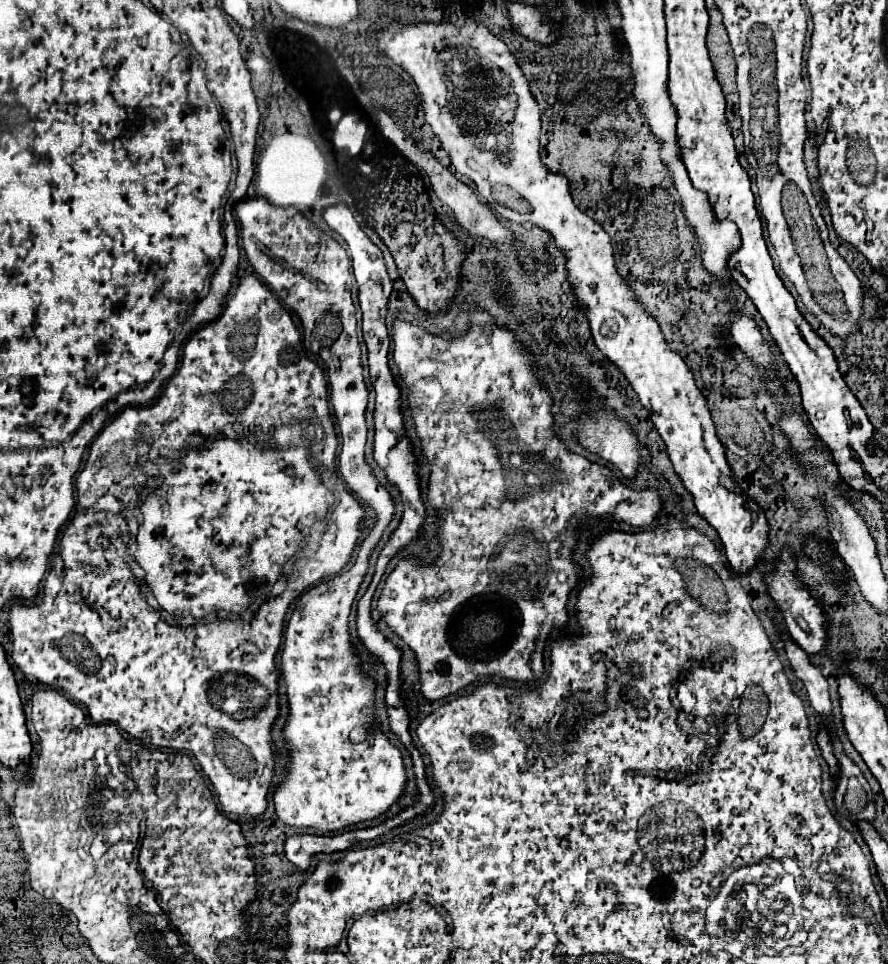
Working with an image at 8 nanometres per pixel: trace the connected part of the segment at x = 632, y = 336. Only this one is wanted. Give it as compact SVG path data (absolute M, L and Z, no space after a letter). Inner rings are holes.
M416 24L416 26L390 26L388 30L378 34L378 48L384 52L390 60L400 64L418 84L420 94L424 94L424 114L436 136L442 140L444 148L450 152L452 164L456 172L472 178L476 182L476 188L484 196L484 200L496 208L496 212L512 222L532 222L540 228L548 230L556 246L564 250L566 254L566 268L568 268L568 280L574 286L578 304L584 304L588 310L590 330L596 346L600 352L610 358L628 378L632 388L636 390L642 406L650 412L652 422L656 430L660 432L662 440L666 442L668 456L674 464L676 474L682 478L686 490L694 496L694 504L698 512L716 528L726 558L730 562L730 568L734 574L746 576L756 568L760 562L760 556L764 556L768 548L768 520L764 510L744 494L744 490L738 484L732 484L730 488L724 486L720 480L734 480L734 474L724 458L724 448L714 432L714 422L710 418L710 410L706 404L706 398L694 384L692 372L684 364L684 360L672 352L656 324L656 320L634 300L634 294L630 292L628 284L618 276L614 268L612 258L612 246L608 234L602 230L600 224L596 224L590 216L578 210L570 196L568 180L560 174L548 172L538 156L538 136L540 136L540 110L536 100L530 94L528 80L524 78L522 70L516 64L516 58L510 54L506 44L492 36L484 26L468 24L464 28L454 28L450 24ZM504 184L516 190L528 204L530 212L520 214L512 208L506 208L498 204L492 198L492 188Z

